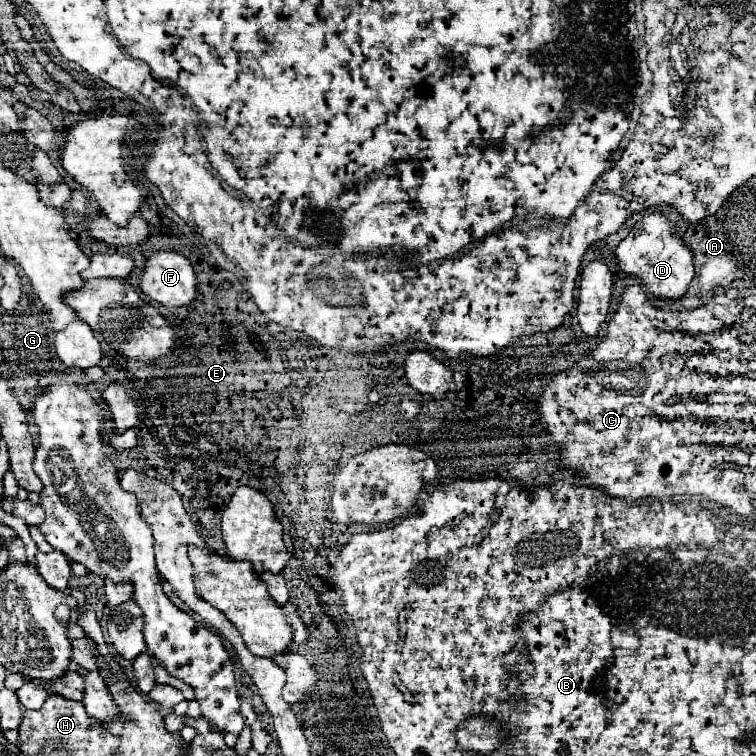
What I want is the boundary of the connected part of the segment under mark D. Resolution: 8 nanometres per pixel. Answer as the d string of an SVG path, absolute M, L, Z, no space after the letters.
M661 213L645 215L631 229L631 233L619 243L615 253L617 253L619 269L629 277L639 279L649 289L649 293L657 299L665 299L665 301L681 299L687 293L687 287L695 275L691 251L679 239L669 219Z

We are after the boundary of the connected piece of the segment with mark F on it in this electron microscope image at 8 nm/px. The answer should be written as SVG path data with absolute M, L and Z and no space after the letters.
M157 251L143 263L139 287L159 305L183 307L195 299L197 279L187 257L175 251Z

